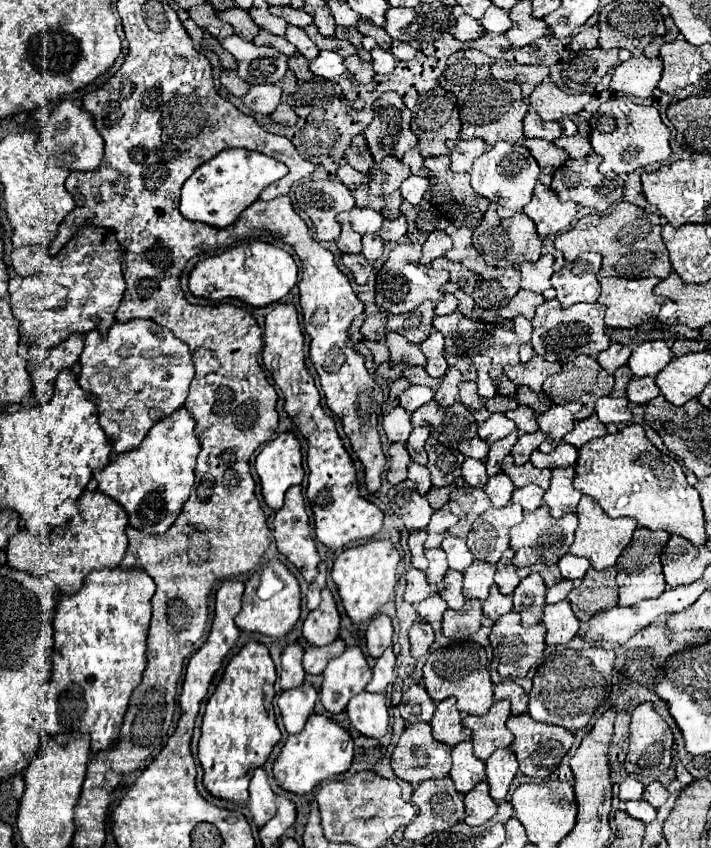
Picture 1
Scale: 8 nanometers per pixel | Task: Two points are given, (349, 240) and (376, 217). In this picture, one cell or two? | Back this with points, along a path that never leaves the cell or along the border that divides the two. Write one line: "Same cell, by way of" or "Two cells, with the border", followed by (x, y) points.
Two cells, with the border (342, 225), (346, 223), (352, 224), (353, 230), (355, 230), (355, 232), (358, 232), (362, 237)

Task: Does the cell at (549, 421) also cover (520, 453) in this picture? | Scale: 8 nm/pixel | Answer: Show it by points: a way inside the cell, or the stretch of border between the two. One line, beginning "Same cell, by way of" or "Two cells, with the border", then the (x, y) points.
Two cells, with the border (539, 449), (539, 446), (546, 439), (549, 439), (549, 433), (542, 431), (540, 429)

